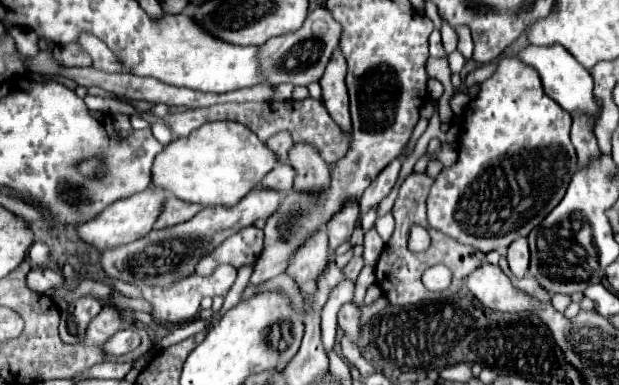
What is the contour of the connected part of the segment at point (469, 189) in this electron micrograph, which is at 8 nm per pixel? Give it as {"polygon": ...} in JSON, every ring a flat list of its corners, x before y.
{"polygon":[[502,57,496,73,480,85,478,97,472,99,464,111,458,161,452,167,442,169,430,189,430,227,454,237,456,241,474,245,476,249,482,249,482,253,508,247,518,237,526,237,562,201,576,171,576,151,570,143,570,125,572,117,544,93,536,69,516,57]]}

